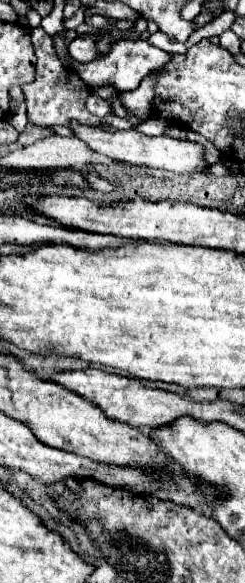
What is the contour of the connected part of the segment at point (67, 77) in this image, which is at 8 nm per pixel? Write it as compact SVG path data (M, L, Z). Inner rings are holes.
M34 28L32 30L32 44L34 44L34 52L36 52L36 80L28 86L24 86L24 98L26 98L26 106L28 106L28 120L36 126L42 128L52 128L52 126L68 126L72 120L80 122L80 124L88 124L88 126L102 126L102 124L110 124L116 128L136 128L142 134L148 136L160 136L166 134L170 128L180 126L174 120L166 120L166 118L148 118L146 122L140 124L132 124L128 118L118 118L118 116L108 116L108 118L94 118L88 110L86 110L86 98L90 96L90 88L80 80L80 76L72 70L62 66L62 62L58 60L56 52L54 52L54 44L52 44L52 36L48 36L42 28Z

